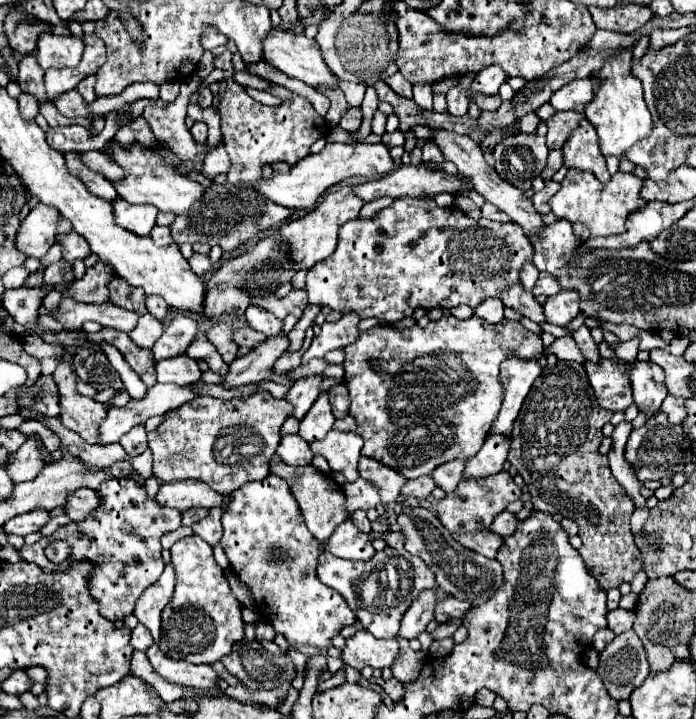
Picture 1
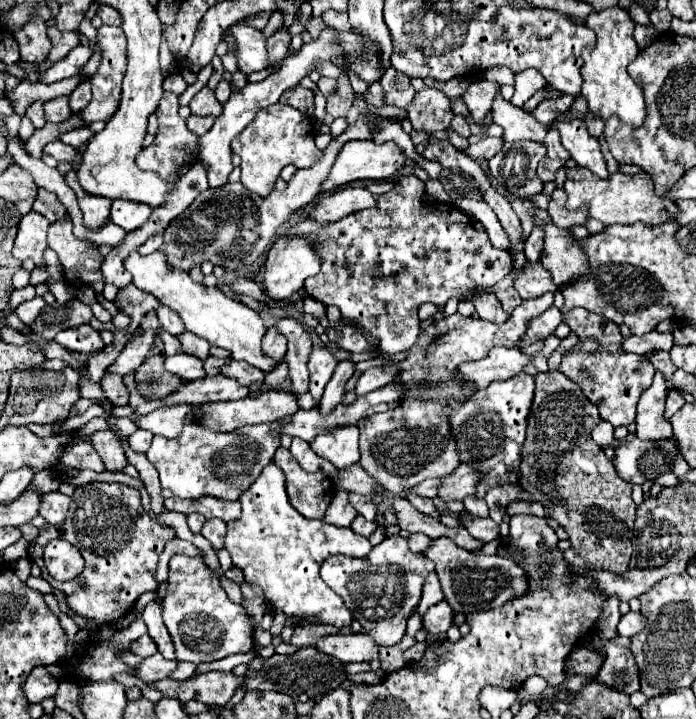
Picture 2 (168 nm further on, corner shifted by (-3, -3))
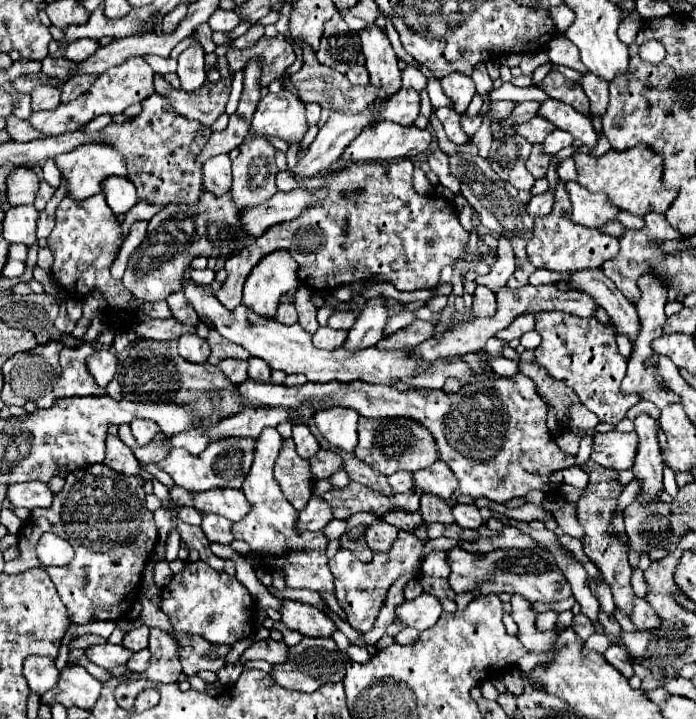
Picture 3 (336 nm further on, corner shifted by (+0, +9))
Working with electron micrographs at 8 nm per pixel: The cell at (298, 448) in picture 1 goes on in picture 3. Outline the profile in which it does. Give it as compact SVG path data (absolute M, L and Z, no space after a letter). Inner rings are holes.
M294 424L292 426L292 440L296 442L296 452L302 458L310 458L320 450L318 440L312 436L312 432L308 430L308 426L302 424Z

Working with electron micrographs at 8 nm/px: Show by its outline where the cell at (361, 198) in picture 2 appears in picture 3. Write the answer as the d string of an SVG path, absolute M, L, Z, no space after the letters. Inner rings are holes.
M326 188L276 192L268 202L254 208L244 208L244 216L240 218L244 220L244 228L248 228L248 236L256 238L278 222L298 218L306 206L310 206L316 200L322 200L324 196Z

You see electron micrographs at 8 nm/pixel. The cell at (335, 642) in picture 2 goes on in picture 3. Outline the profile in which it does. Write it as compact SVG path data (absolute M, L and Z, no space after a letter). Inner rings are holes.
M282 600L278 612L282 614L280 622L286 628L298 630L304 636L328 638L336 630L336 624L322 610L298 600Z

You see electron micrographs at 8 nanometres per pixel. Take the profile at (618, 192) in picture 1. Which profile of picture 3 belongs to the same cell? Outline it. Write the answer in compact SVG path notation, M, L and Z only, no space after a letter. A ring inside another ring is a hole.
M636 144L628 150L608 150L604 156L594 158L588 154L574 154L576 168L578 168L578 182L590 192L606 192L610 200L626 212L636 216L646 216L648 212L664 214L672 200L676 200L674 188L662 186L662 170L664 170L664 156L660 156L652 146Z

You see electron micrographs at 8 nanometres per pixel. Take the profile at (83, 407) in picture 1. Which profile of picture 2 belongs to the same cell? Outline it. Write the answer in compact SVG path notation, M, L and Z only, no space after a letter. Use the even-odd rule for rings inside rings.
M111 430L95 432L95 434L91 434L91 442L93 442L93 448L99 452L101 460L105 462L107 470L117 472L127 466L123 444L115 432L111 432Z

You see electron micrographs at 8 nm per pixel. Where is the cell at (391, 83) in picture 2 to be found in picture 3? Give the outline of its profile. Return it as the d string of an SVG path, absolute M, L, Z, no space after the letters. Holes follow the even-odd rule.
M304 48L304 66L300 72L290 76L294 88L300 94L302 102L316 102L326 110L340 110L340 112L364 112L364 108L368 108L368 104L372 104L378 96L376 86L368 84L368 86L354 86L348 82L348 78L340 72L334 72L332 68L324 68L318 60L316 54L310 48Z

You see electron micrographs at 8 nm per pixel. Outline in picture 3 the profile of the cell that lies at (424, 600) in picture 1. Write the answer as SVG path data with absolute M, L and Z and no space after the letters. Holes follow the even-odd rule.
M432 550L432 552L426 556L424 564L422 564L422 574L448 578L450 568L448 568L448 560L444 560L444 556L448 556L448 552L444 552L444 550Z

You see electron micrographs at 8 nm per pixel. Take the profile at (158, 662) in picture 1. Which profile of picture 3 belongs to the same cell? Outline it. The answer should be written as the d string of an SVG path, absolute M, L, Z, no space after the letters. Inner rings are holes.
M94 644L94 646L88 646L84 650L84 656L94 662L96 666L100 668L116 668L120 664L126 664L128 658L130 658L130 650L126 650L124 646L116 646L116 644Z

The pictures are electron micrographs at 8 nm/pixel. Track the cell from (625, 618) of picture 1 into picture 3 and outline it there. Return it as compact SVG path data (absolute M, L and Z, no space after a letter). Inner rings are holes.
M642 598L634 600L634 608L632 608L630 620L634 622L634 626L638 630L652 630L652 628L660 626L660 616L656 616L654 608Z

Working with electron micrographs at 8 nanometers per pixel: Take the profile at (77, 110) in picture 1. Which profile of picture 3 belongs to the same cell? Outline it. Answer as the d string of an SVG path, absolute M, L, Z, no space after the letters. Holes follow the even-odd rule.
M40 86L32 92L32 110L52 110L60 106L60 90L52 86Z

